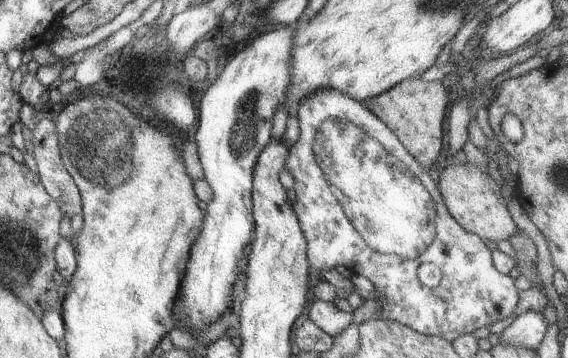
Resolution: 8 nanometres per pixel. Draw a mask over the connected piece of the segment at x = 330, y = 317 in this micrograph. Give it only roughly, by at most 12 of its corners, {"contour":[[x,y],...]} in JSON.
{"contour":[[311,297],[309,319],[332,338],[353,323],[352,313]]}

